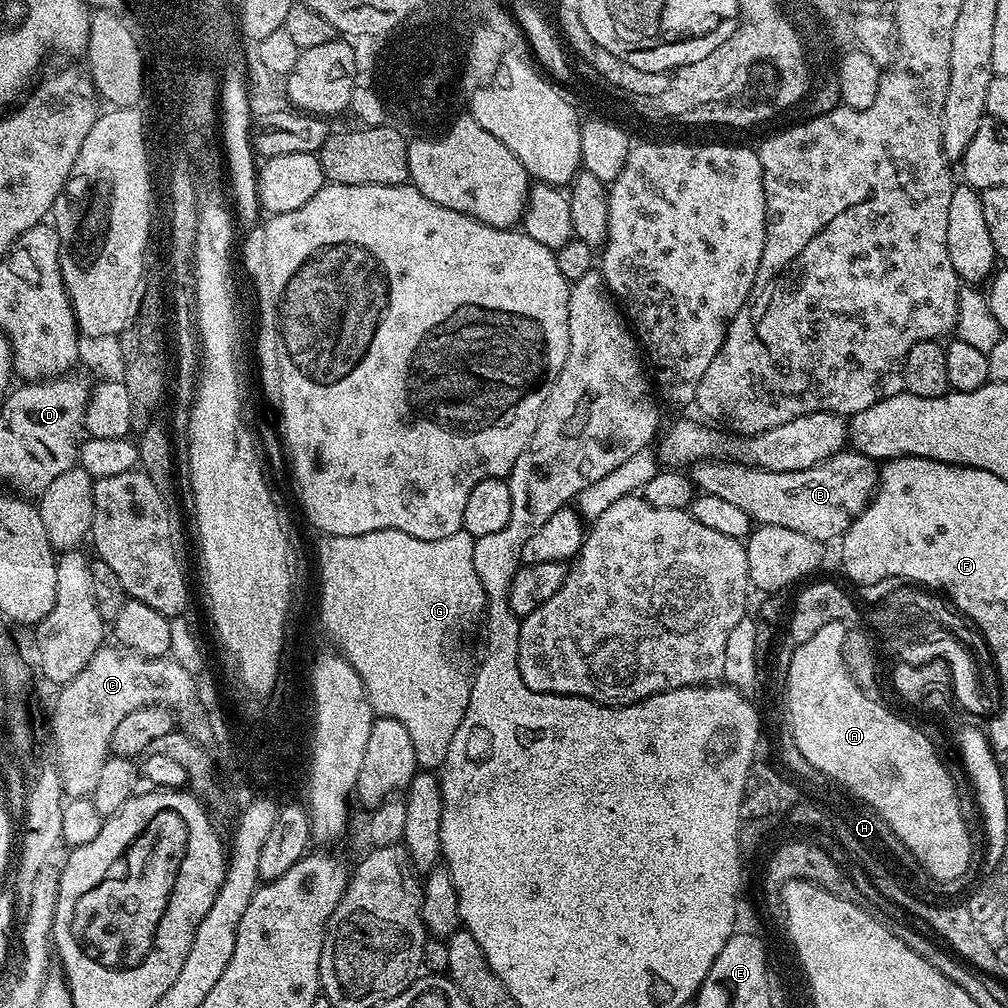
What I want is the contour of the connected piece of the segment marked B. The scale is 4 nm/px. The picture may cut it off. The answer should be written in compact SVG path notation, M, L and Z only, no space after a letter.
M855 450L835 452L830 458L810 466L810 470L793 472L771 472L765 468L749 468L746 464L737 464L727 458L698 460L691 465L690 477L693 485L701 493L723 498L731 505L738 506L738 509L744 510L750 520L757 525L786 526L786 530L798 530L798 534L806 534L821 542L829 542L828 540L832 539L835 541L843 537L848 527L863 514L864 508L876 495L876 485L880 483L877 461Z

